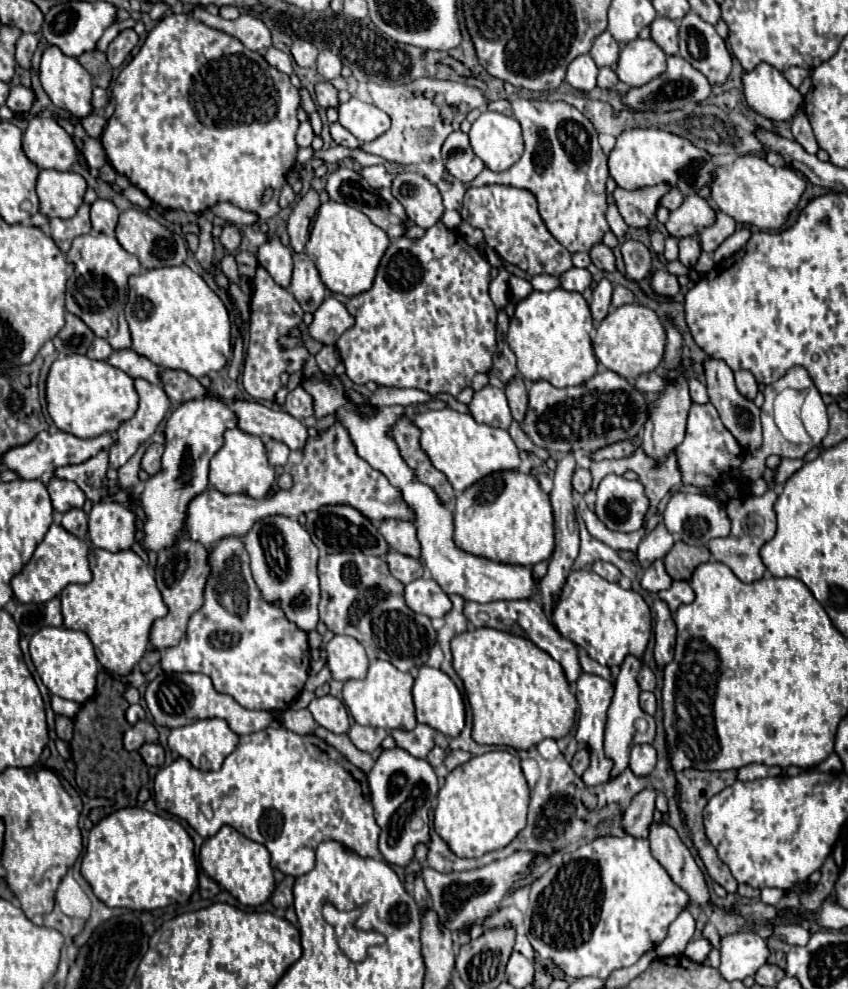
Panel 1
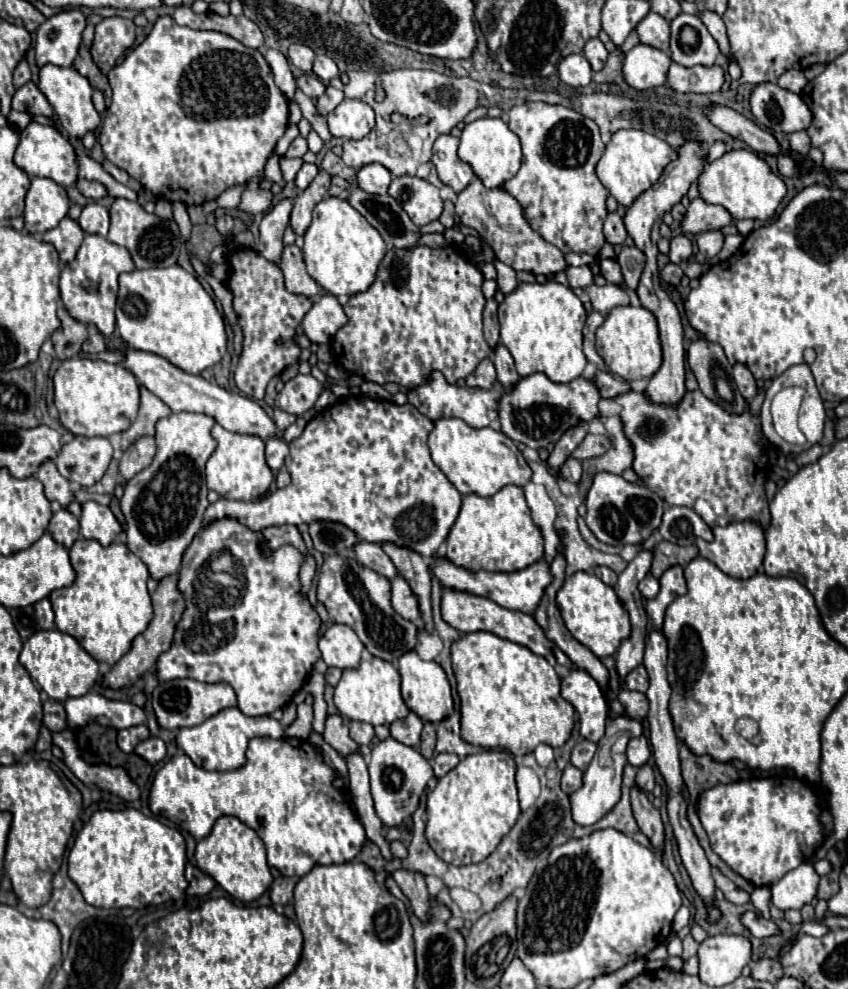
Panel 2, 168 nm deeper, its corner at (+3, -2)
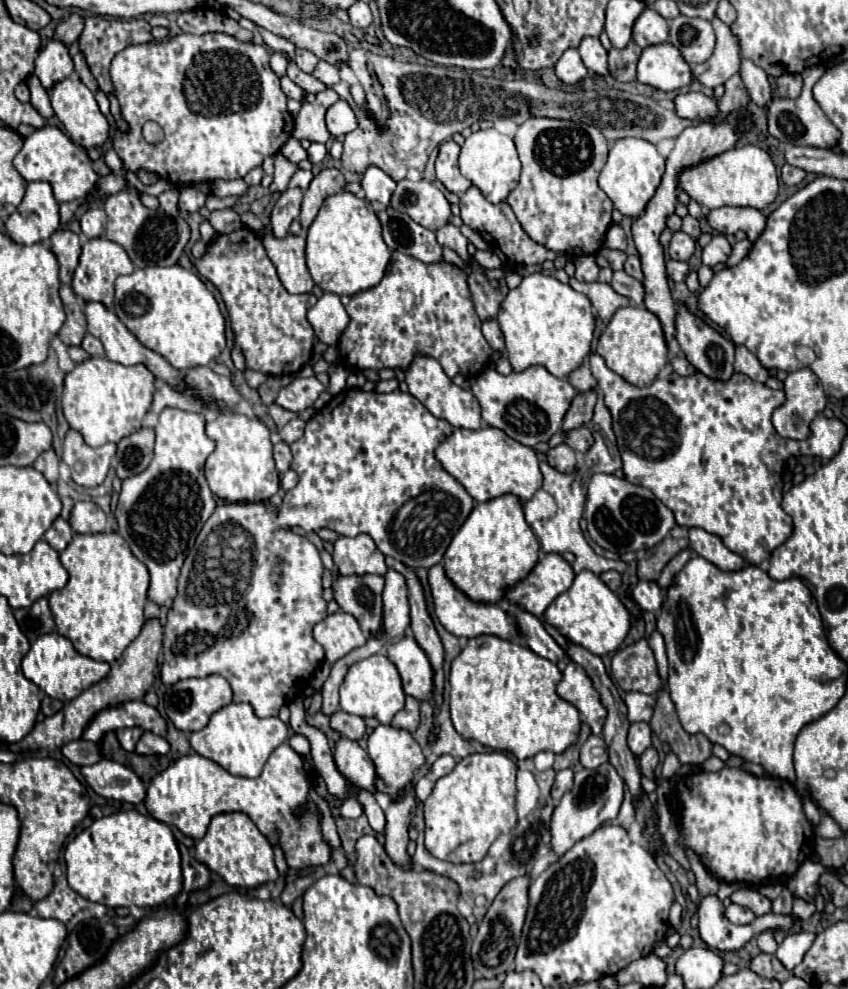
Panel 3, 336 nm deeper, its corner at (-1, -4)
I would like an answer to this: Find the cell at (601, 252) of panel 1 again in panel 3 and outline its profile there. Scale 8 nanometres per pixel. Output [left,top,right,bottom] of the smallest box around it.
[611,271,643,307]

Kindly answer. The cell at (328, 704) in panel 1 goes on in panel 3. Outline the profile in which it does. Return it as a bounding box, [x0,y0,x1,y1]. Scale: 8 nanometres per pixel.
[335,737,375,793]

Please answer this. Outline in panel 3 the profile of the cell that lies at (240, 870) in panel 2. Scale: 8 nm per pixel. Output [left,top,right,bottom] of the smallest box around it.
[195,813,279,889]

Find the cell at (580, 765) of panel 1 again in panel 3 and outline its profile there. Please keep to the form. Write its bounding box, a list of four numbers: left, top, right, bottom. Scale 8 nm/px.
[581,735,607,769]

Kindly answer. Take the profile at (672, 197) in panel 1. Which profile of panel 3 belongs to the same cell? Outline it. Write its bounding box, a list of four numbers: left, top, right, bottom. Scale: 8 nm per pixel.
[681,215,701,239]

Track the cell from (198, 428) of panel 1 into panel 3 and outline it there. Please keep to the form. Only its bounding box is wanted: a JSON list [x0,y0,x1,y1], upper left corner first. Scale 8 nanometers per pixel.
[115,409,217,607]

